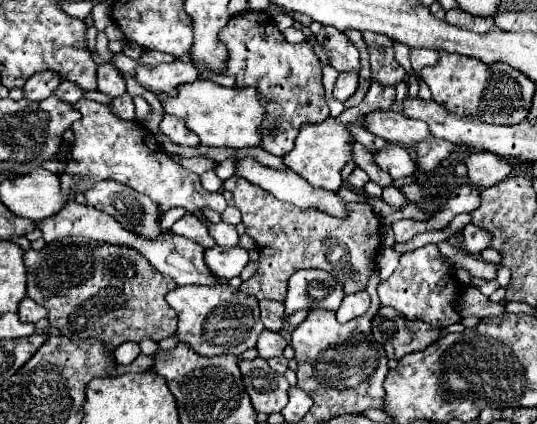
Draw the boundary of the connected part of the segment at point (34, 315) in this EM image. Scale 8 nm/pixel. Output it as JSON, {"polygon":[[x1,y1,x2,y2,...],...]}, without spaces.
{"polygon":[[25,297,25,299,21,301,21,305,19,305,17,315,19,315,21,321,33,321,33,323,35,323,35,321,39,321,41,317,45,317,47,311,45,311,39,303,35,303,31,297]]}

